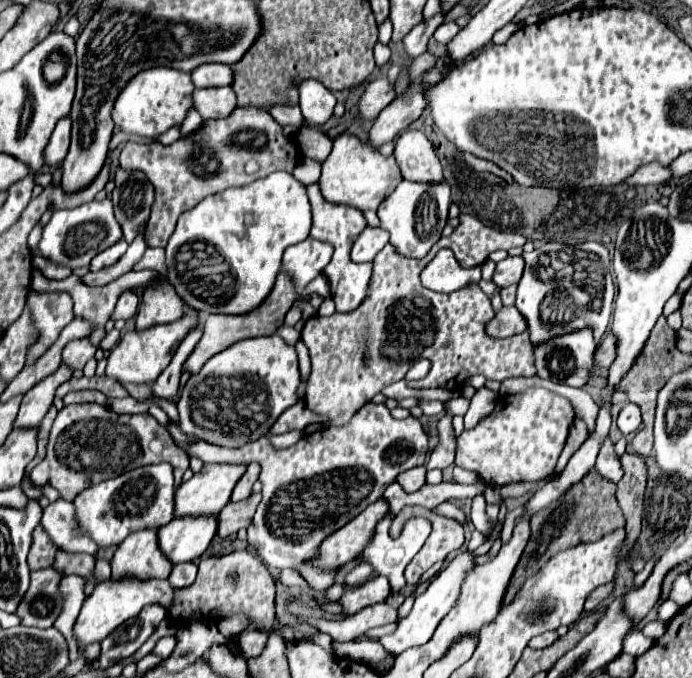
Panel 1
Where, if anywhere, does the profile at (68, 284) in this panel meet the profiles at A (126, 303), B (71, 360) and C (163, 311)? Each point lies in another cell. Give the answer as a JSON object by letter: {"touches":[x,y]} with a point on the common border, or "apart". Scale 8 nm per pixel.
{"A":{"touches":[117,300]},"B":{"touches":[93,346]},"C":{"touches":[152,284]}}

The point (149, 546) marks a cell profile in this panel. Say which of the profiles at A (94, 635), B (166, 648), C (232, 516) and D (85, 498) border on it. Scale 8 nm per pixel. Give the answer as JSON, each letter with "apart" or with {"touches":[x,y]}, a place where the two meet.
{"A":{"touches":[138,578]},"B":"apart","C":"apart","D":{"touches":[134,532]}}

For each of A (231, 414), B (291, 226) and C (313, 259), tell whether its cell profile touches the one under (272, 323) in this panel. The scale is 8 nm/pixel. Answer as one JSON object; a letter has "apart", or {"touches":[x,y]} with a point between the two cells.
{"A":{"touches":[230,346]},"B":{"touches":[250,310]},"C":{"touches":[290,281]}}

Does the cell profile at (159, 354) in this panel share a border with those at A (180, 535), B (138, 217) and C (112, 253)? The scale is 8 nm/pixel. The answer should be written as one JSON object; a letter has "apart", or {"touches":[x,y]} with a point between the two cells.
{"A":"apart","B":"apart","C":"apart"}

